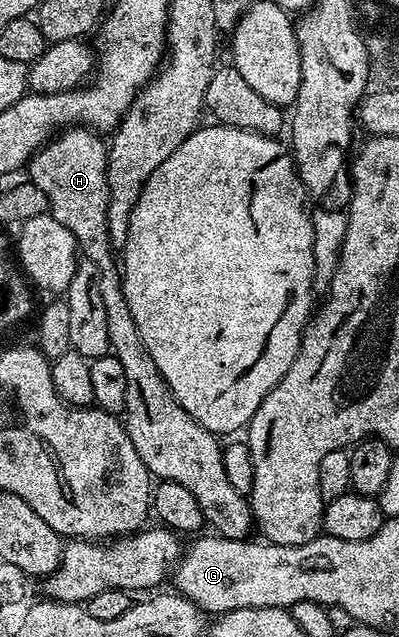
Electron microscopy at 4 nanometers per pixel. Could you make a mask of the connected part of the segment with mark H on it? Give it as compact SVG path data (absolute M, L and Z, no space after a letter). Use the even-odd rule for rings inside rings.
M70 126L58 131L53 139L49 140L29 159L27 165L28 179L43 194L47 194L49 212L75 238L80 255L86 260L95 262L97 273L101 281L99 291L103 297L103 310L107 310L107 334L111 334L111 355L119 358L127 377L127 402L123 413L123 423L127 434L131 438L131 446L143 458L143 466L147 466L150 477L158 481L170 480L179 482L186 490L191 490L195 502L199 502L199 508L203 510L206 525L216 535L226 536L232 540L246 539L254 531L253 511L249 505L246 493L235 490L231 482L227 482L227 470L223 470L223 444L214 433L209 432L175 398L175 394L167 386L167 382L159 374L159 366L155 366L155 358L143 346L143 338L139 338L139 326L135 326L135 318L131 318L131 310L125 301L125 291L121 285L123 279L119 260L115 255L115 249L109 240L107 230L107 202L109 201L109 187L107 186L107 162L109 161L109 149L106 141L100 140L98 133L88 126Z

